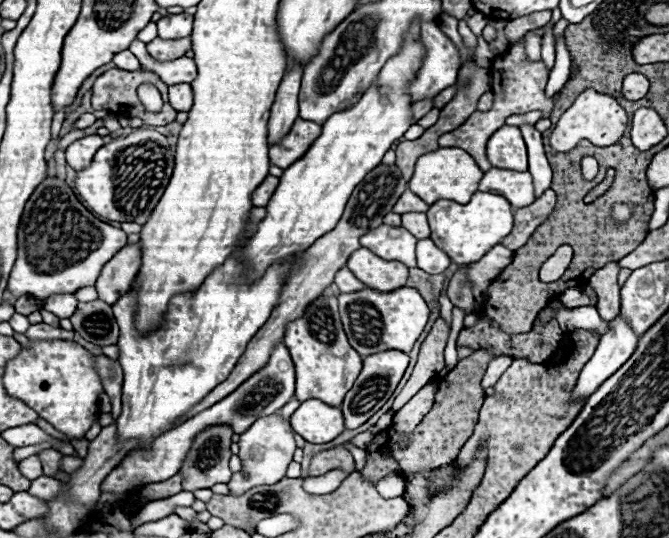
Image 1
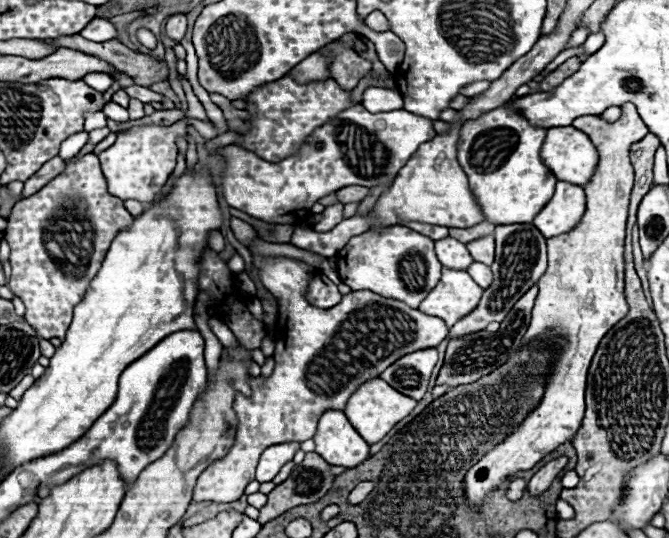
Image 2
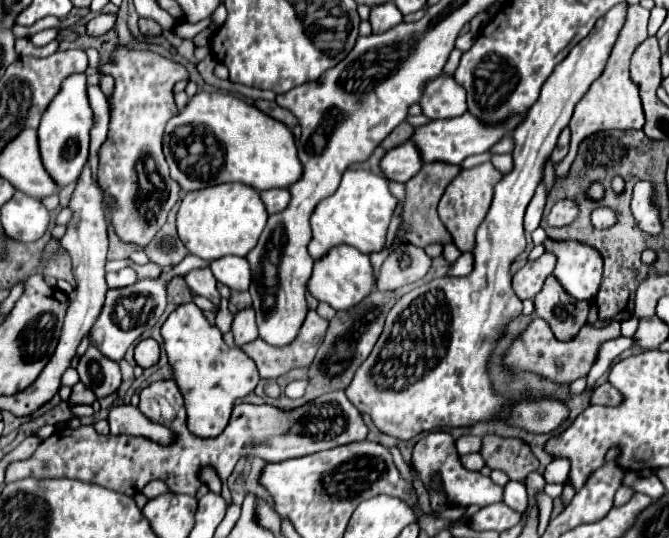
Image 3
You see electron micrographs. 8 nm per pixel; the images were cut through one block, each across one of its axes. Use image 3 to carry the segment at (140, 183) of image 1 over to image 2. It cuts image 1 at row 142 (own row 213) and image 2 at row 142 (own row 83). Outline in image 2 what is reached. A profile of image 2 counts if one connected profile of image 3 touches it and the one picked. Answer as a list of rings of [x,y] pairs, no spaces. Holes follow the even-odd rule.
[[[186,120],[172,126],[136,126],[126,132],[118,132],[116,142],[98,156],[108,182],[108,192],[122,200],[138,200],[144,204],[152,202],[174,172],[178,138],[186,138]]]

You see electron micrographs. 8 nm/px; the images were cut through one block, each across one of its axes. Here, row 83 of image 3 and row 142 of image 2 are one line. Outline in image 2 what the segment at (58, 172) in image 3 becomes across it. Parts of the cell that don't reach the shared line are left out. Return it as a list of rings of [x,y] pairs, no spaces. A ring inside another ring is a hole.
[[[82,132],[82,134],[74,134],[74,136],[70,136],[70,138],[66,138],[66,142],[62,142],[62,146],[60,146],[60,158],[74,158],[84,146],[86,146],[86,142],[88,142],[88,132]]]

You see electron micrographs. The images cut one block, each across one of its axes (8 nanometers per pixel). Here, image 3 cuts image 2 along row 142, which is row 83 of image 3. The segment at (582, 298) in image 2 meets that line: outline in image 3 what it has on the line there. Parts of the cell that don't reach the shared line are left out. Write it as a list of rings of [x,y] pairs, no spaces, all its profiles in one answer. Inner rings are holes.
[[[640,4],[630,6],[626,24],[624,24],[624,28],[622,28],[622,32],[616,40],[616,46],[610,54],[610,60],[606,64],[606,72],[590,86],[590,92],[584,96],[584,100],[578,102],[578,108],[574,110],[574,116],[568,124],[570,132],[572,132],[568,160],[562,160],[556,166],[556,176],[566,174],[566,170],[570,168],[570,164],[572,164],[576,152],[578,152],[580,142],[586,136],[590,136],[594,132],[600,132],[600,130],[614,130],[614,128],[618,128],[618,130],[640,130],[642,128],[642,124],[644,124],[642,102],[640,102],[640,96],[638,96],[638,86],[630,80],[628,68],[630,68],[630,58],[632,58],[634,50],[648,38],[646,26],[648,26],[648,10],[644,10]]]

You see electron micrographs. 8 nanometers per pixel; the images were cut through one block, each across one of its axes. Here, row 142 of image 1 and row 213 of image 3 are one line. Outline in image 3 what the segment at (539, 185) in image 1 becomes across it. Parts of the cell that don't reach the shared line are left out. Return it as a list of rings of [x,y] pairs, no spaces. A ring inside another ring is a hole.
[[[540,184],[536,188],[536,194],[532,198],[532,202],[528,204],[526,216],[524,216],[524,230],[530,234],[540,226],[542,220],[542,212],[544,212],[544,204],[546,204],[546,186]]]

